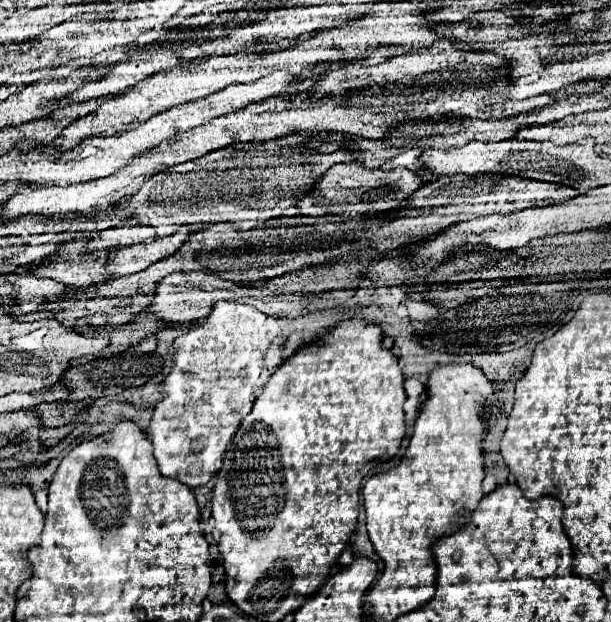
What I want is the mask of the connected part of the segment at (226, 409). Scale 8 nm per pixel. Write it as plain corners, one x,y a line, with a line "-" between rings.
221,300
211,308
211,314
199,320
197,328
189,334
179,336
173,342
175,354
171,356
173,366
169,374
159,384
163,398
155,404
149,438
155,448
155,460
163,476
179,478
189,488
197,488
209,482
209,478
219,472
225,450
237,432
241,420
251,412
255,392
261,386
261,374
265,368
265,354
269,352
267,338
267,316
249,304
235,300

